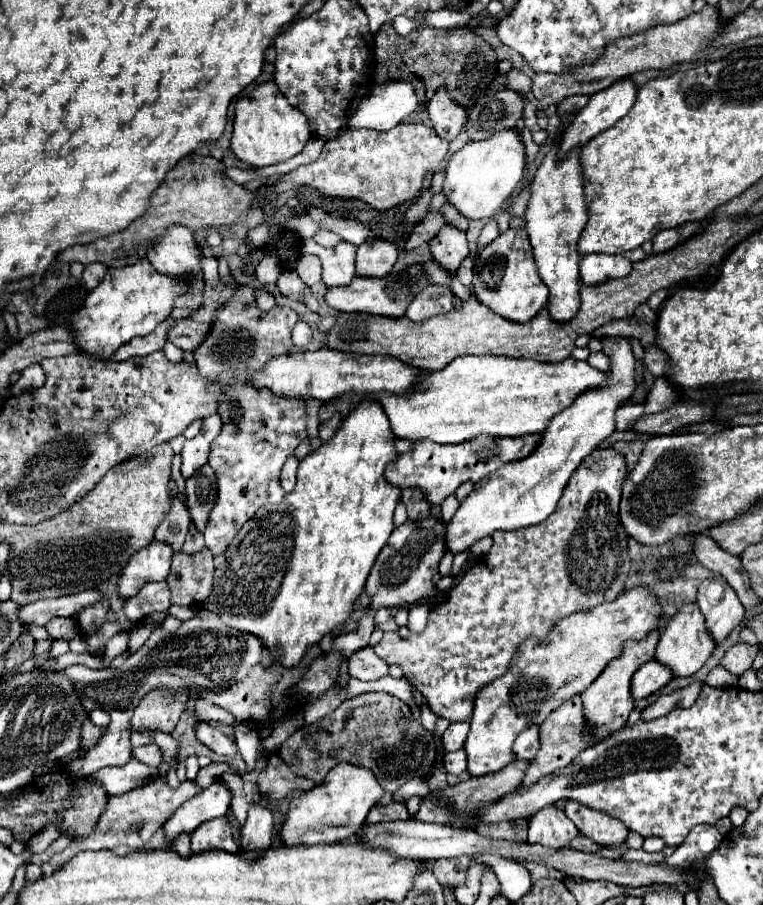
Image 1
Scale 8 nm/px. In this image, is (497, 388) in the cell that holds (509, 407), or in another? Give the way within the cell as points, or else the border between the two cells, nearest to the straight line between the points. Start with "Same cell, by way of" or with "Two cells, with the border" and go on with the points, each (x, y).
Same cell, by way of (504, 398)

